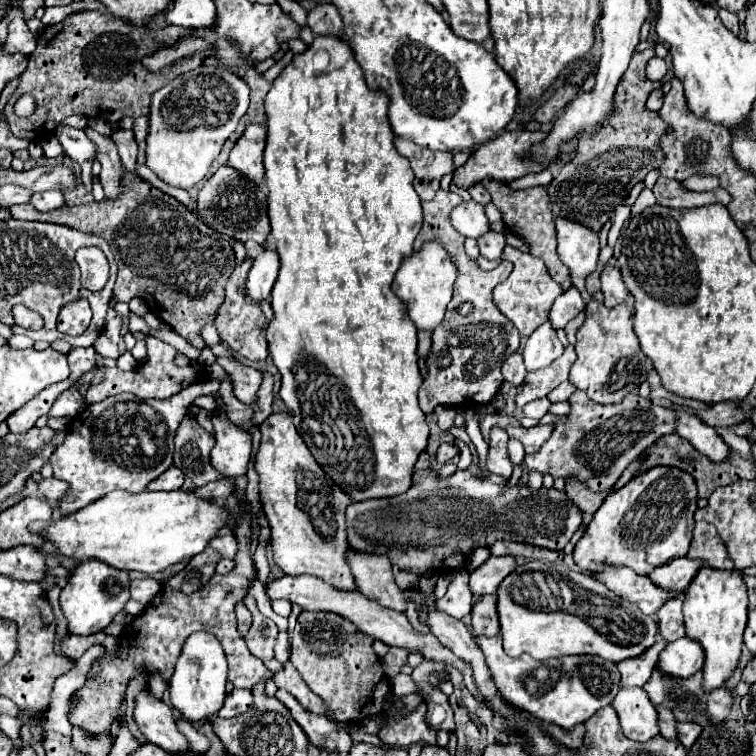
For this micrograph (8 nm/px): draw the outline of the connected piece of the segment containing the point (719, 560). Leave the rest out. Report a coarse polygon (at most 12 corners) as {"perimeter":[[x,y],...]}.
{"perimeter":[[696,522],[688,558],[734,570],[724,542],[708,522]]}

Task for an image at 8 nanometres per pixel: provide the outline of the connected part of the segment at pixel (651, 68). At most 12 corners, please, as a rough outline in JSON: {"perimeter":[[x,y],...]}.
{"perimeter":[[652,58],[646,66],[646,78],[662,80],[666,62]]}

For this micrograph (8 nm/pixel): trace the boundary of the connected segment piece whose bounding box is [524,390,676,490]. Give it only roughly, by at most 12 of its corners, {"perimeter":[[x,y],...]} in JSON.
{"perimeter":[[576,390],[528,470],[610,490],[676,428],[638,394],[604,406]]}

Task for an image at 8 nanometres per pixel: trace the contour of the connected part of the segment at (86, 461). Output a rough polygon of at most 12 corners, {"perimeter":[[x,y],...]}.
{"perimeter":[[218,380],[88,404],[50,458],[74,514],[118,488],[180,490],[174,434]]}

